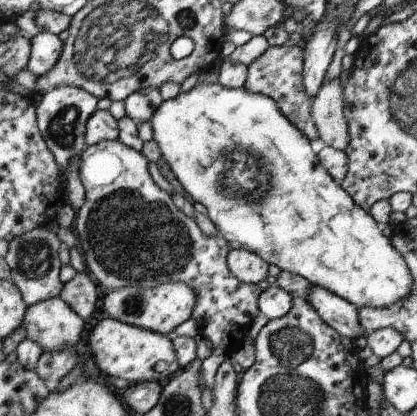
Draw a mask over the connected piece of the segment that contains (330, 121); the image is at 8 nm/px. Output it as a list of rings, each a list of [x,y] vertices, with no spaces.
[[[339,78],[324,82],[311,103],[311,116],[319,137],[328,146],[345,151],[350,134],[343,112],[343,87]]]

